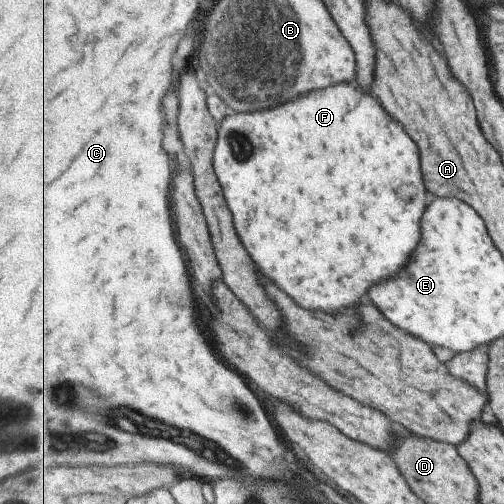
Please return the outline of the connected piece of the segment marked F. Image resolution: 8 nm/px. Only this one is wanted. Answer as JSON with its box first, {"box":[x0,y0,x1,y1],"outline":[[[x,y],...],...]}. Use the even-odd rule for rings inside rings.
{"box":[214,83,427,312],"outline":[[[341,83],[325,89],[313,89],[313,94],[305,94],[305,98],[295,98],[293,102],[275,106],[271,110],[257,110],[249,114],[228,114],[219,124],[218,141],[214,152],[214,167],[225,190],[225,198],[229,208],[233,210],[237,232],[245,242],[245,248],[261,268],[265,276],[269,276],[281,290],[285,290],[291,298],[295,298],[307,310],[323,310],[323,312],[341,312],[361,302],[361,296],[371,288],[371,284],[379,280],[388,281],[408,268],[423,238],[421,218],[427,208],[427,188],[421,172],[421,156],[415,140],[405,132],[401,122],[391,118],[381,102],[369,92],[361,90],[357,84]]]}

